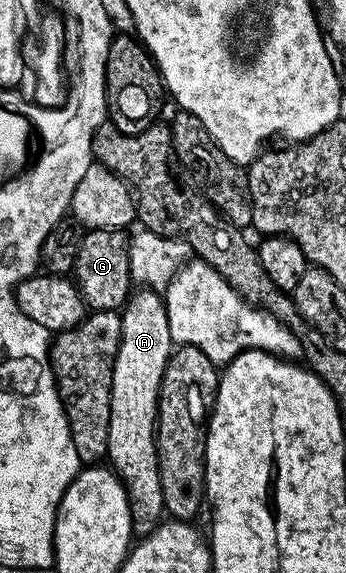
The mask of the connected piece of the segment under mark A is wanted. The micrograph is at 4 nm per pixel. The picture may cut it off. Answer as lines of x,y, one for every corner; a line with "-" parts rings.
146,286
138,290
128,295
127,302
121,309
121,342
113,362
106,459
120,480
127,485
134,531
146,534
160,523
165,512
155,445
155,423
161,378
173,351
173,341
169,334
164,297

